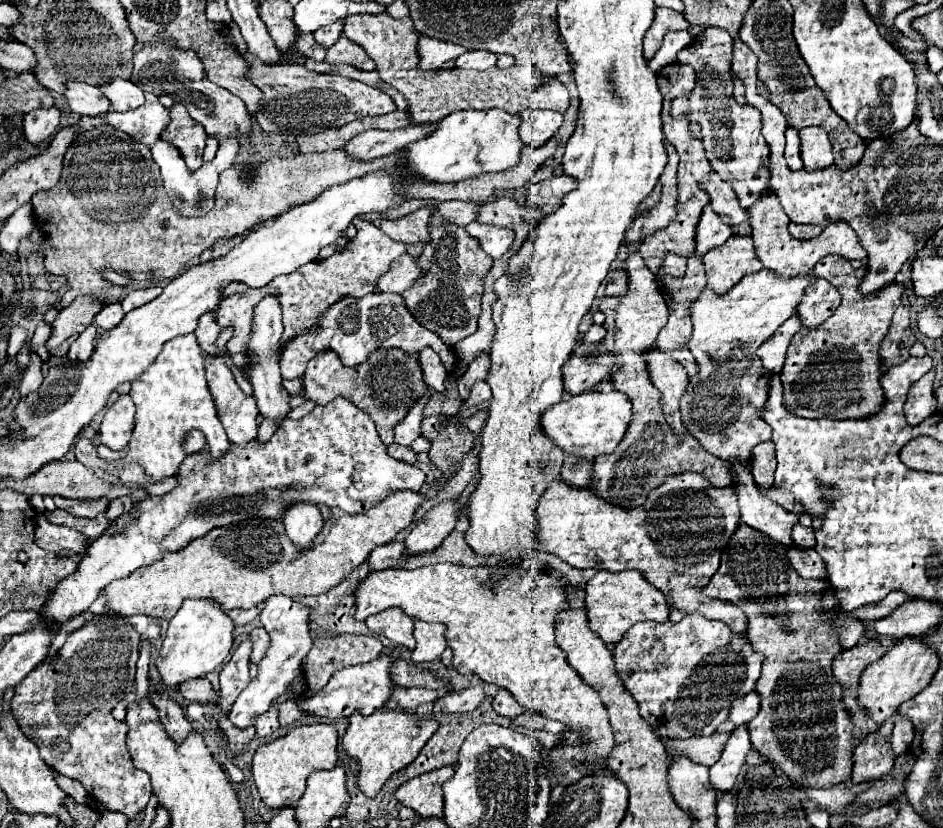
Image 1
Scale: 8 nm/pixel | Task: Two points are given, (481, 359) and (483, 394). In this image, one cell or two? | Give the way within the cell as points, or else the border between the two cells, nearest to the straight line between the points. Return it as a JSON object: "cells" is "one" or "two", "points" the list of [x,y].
{"cells":"two","points":[[463,399],[468,399],[468,396],[470,395],[471,389],[474,387],[474,384],[477,384],[482,380],[486,380]]}

